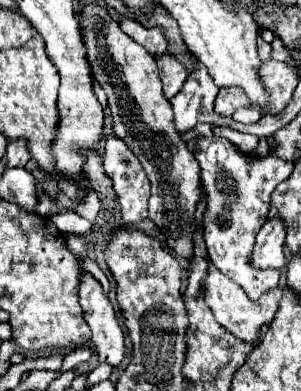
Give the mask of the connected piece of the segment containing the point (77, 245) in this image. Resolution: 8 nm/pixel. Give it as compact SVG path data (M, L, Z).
M68 235L66 239L70 251L74 255L86 255L86 237L80 237L80 235Z

